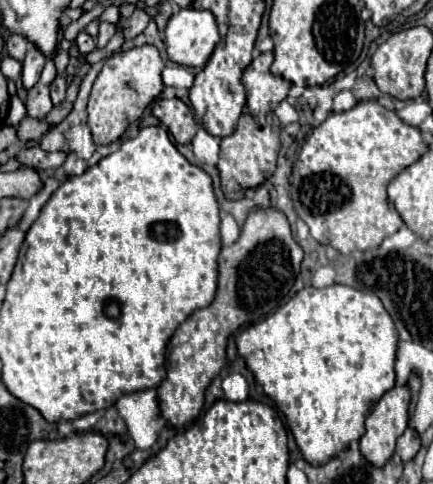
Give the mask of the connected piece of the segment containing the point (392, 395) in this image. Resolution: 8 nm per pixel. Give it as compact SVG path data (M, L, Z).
M396 385L384 393L368 415L366 433L360 439L360 451L376 467L382 467L392 457L396 439L408 427L408 407L408 385Z

